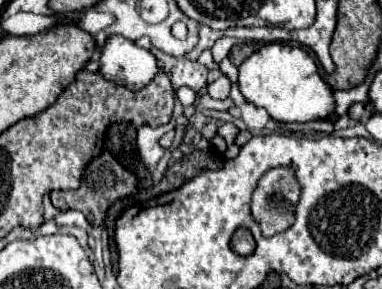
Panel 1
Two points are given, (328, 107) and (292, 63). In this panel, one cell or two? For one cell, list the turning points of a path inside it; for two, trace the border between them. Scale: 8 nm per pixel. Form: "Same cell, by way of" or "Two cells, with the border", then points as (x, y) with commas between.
Same cell, by way of (316, 104)

